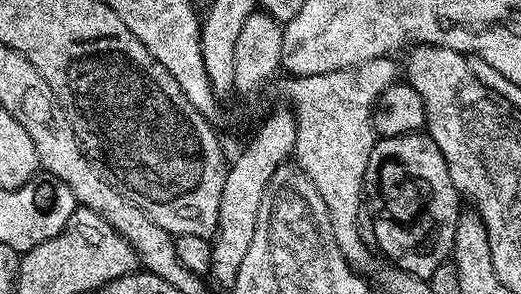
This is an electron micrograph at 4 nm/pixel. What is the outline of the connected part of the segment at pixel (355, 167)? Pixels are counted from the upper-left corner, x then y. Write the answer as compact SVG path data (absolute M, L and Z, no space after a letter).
M391 56L373 58L369 62L361 62L357 66L349 66L341 70L333 70L329 74L313 74L312 76L296 76L288 79L283 92L288 96L290 107L295 113L296 146L293 153L294 163L317 186L321 198L325 198L325 206L329 206L329 222L333 222L333 238L337 238L337 246L345 254L347 261L353 266L360 266L367 260L367 244L363 241L365 232L359 228L358 214L365 208L365 181L368 179L371 152L375 148L377 133L375 131L375 103L389 86L400 79L401 68L394 64Z

